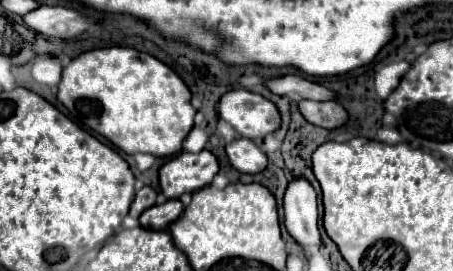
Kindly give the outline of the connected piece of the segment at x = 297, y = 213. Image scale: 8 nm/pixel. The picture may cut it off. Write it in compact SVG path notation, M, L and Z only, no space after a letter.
M295 177L283 197L285 227L301 245L319 245L321 233L317 227L317 195L305 177Z

